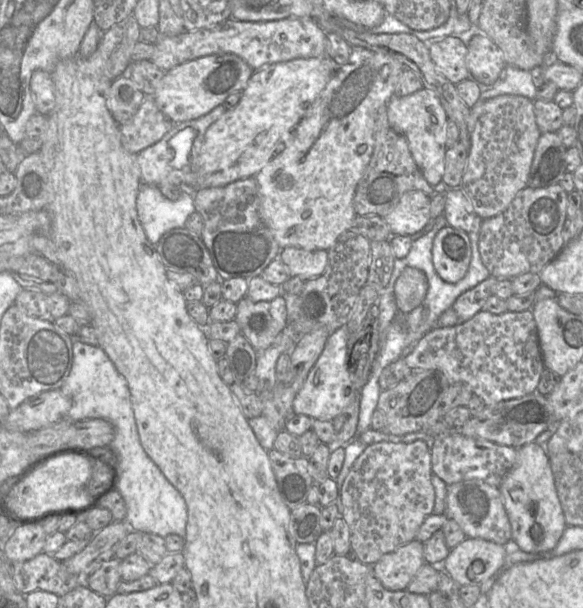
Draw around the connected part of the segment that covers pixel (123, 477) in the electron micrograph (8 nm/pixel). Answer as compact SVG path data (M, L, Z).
M73 341L72 352L70 373L60 387L72 401L66 418L72 422L102 418L113 425L115 434L109 447L115 455L114 488L126 504L124 521L130 529L142 533L151 533L163 538L169 534L176 534L185 538L187 505L179 491L149 458L140 443L127 381L99 346Z

